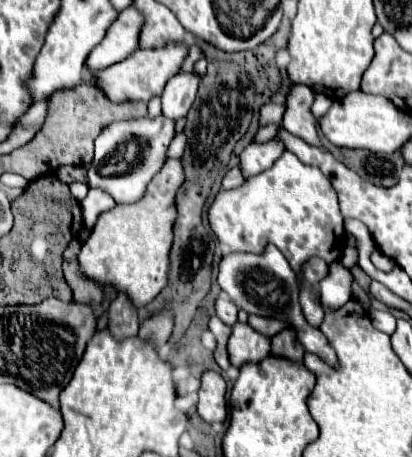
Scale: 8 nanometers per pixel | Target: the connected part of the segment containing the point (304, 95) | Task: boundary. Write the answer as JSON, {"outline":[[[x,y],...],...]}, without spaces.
{"outline":[[[292,84],[286,92],[286,112],[284,112],[282,126],[288,132],[304,138],[306,142],[320,146],[318,132],[316,132],[316,118],[310,110],[312,104],[314,104],[314,90],[310,86]]]}

